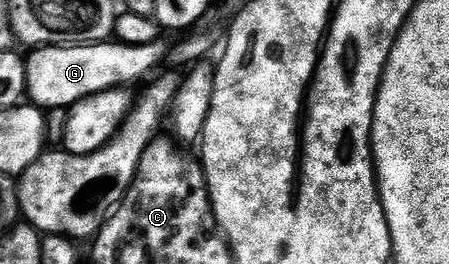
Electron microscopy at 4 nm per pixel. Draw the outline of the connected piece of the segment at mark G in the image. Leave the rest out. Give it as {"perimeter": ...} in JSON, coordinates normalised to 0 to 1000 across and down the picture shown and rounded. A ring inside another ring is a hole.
{"perimeter":[[[256,152],[218,163],[91,174],[58,208],[60,356],[89,409],[154,409],[225,345],[290,322],[332,277],[363,205],[361,170],[287,174]],[[69,205],[69,208],[67,208]]]}

